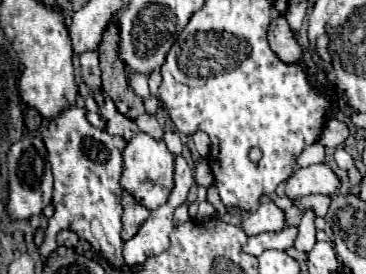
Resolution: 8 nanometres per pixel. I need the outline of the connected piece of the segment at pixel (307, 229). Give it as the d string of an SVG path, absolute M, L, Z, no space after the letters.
M308 211L302 215L302 221L298 225L298 239L294 241L294 249L296 251L302 251L302 253L310 253L316 239L316 229L314 229L314 215Z

